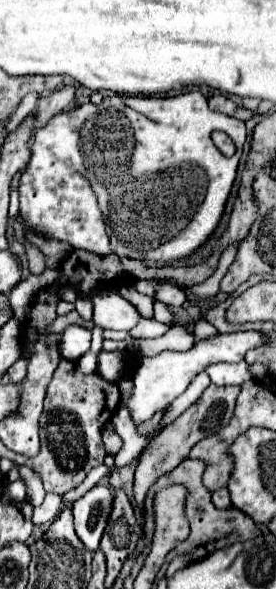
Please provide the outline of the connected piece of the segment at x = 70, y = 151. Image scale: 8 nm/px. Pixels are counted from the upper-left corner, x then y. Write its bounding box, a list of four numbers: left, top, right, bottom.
[18,91,244,263]

